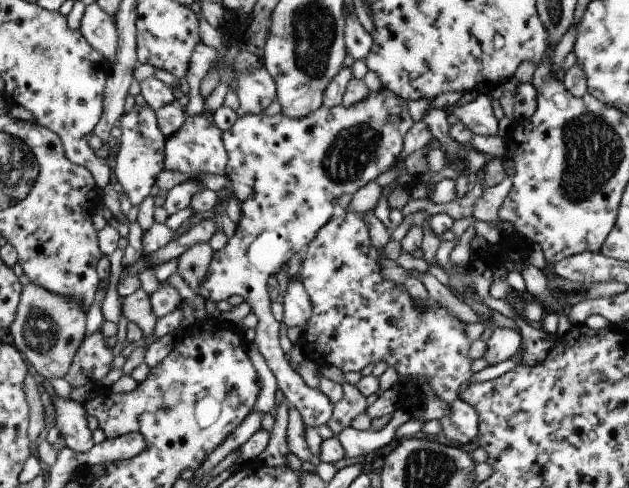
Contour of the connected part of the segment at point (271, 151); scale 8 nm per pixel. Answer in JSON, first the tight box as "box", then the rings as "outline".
{"box":[197,86,416,428],"outline":[[[384,86],[382,90],[381,94],[371,92],[366,101],[351,108],[343,105],[335,108],[323,106],[321,110],[301,120],[290,119],[283,113],[275,116],[267,116],[264,113],[240,116],[235,125],[224,133],[224,143],[230,156],[226,177],[235,187],[234,195],[239,200],[242,215],[228,245],[215,253],[208,277],[197,295],[215,303],[232,296],[242,296],[250,302],[259,319],[256,347],[275,373],[278,387],[287,401],[301,413],[306,426],[312,428],[326,425],[333,417],[334,404],[329,400],[326,391],[313,390],[291,366],[279,341],[279,321],[272,311],[274,294],[267,283],[269,277],[282,271],[283,265],[287,265],[295,257],[295,253],[303,254],[316,240],[320,230],[333,217],[333,209],[341,195],[358,193],[397,165],[404,151],[407,133],[416,122],[410,115],[407,100],[394,95]]]}

